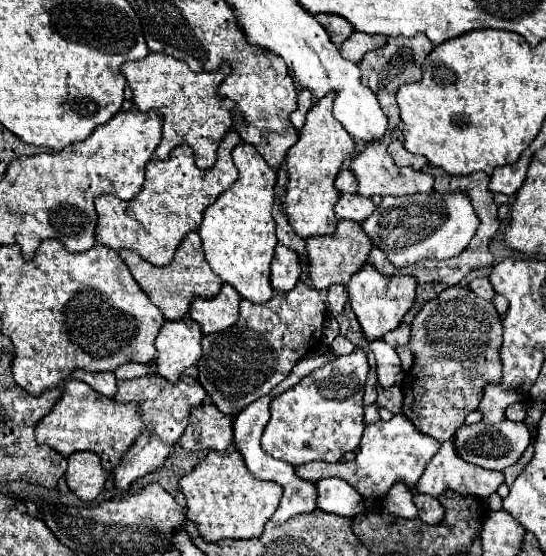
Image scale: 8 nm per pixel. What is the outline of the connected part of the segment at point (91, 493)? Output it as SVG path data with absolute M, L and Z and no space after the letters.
M79 451L69 457L65 481L67 487L83 501L93 501L103 491L103 483L107 481L107 477L109 473L103 471L97 453Z

